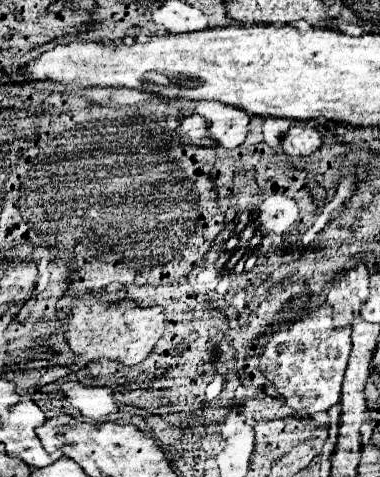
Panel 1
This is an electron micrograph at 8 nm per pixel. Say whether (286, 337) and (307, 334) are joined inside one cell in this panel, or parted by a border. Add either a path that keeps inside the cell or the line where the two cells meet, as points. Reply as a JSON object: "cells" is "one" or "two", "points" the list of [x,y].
{"cells":"one","points":[[296,335]]}

